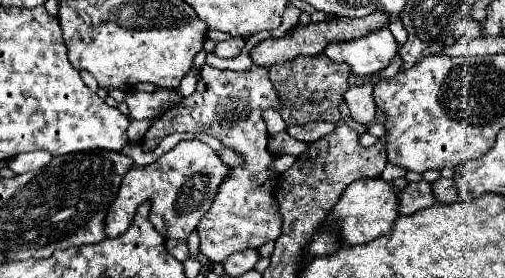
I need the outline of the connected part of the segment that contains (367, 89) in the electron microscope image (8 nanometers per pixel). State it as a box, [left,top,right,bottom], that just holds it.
[345,59,401,123]

